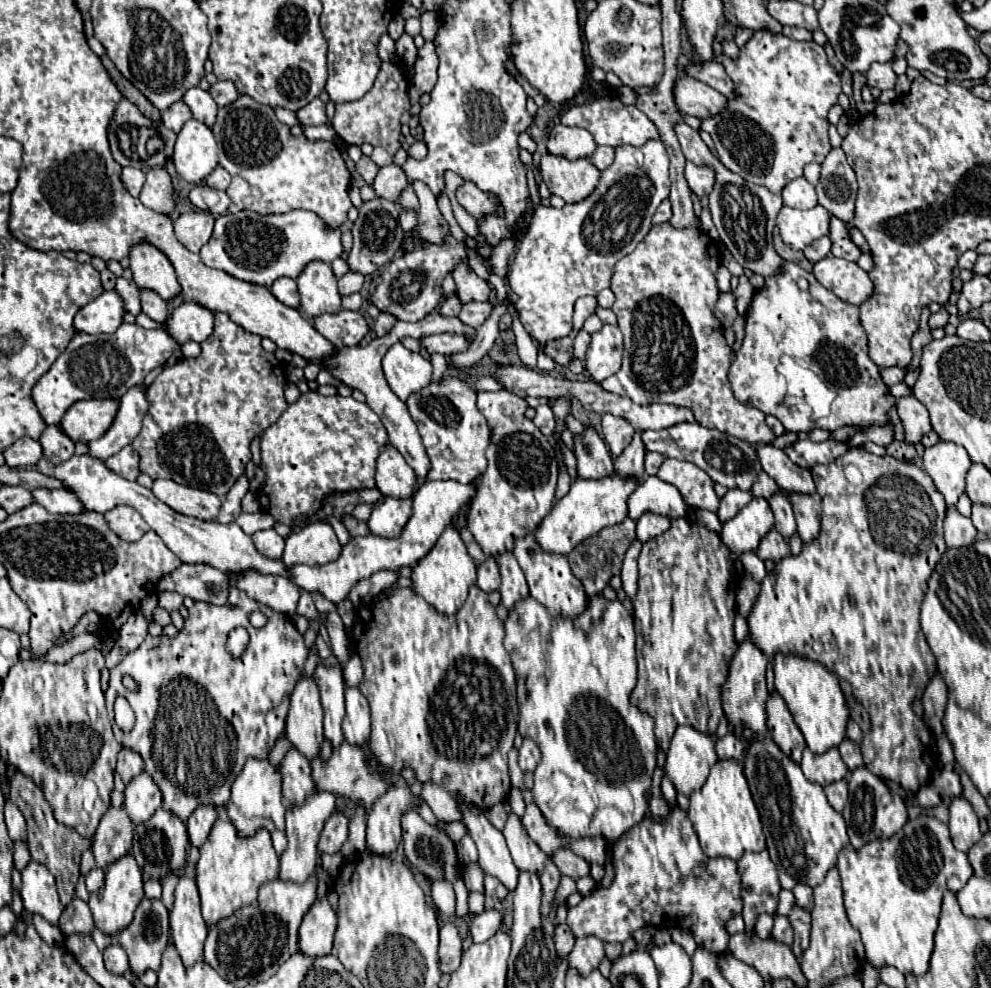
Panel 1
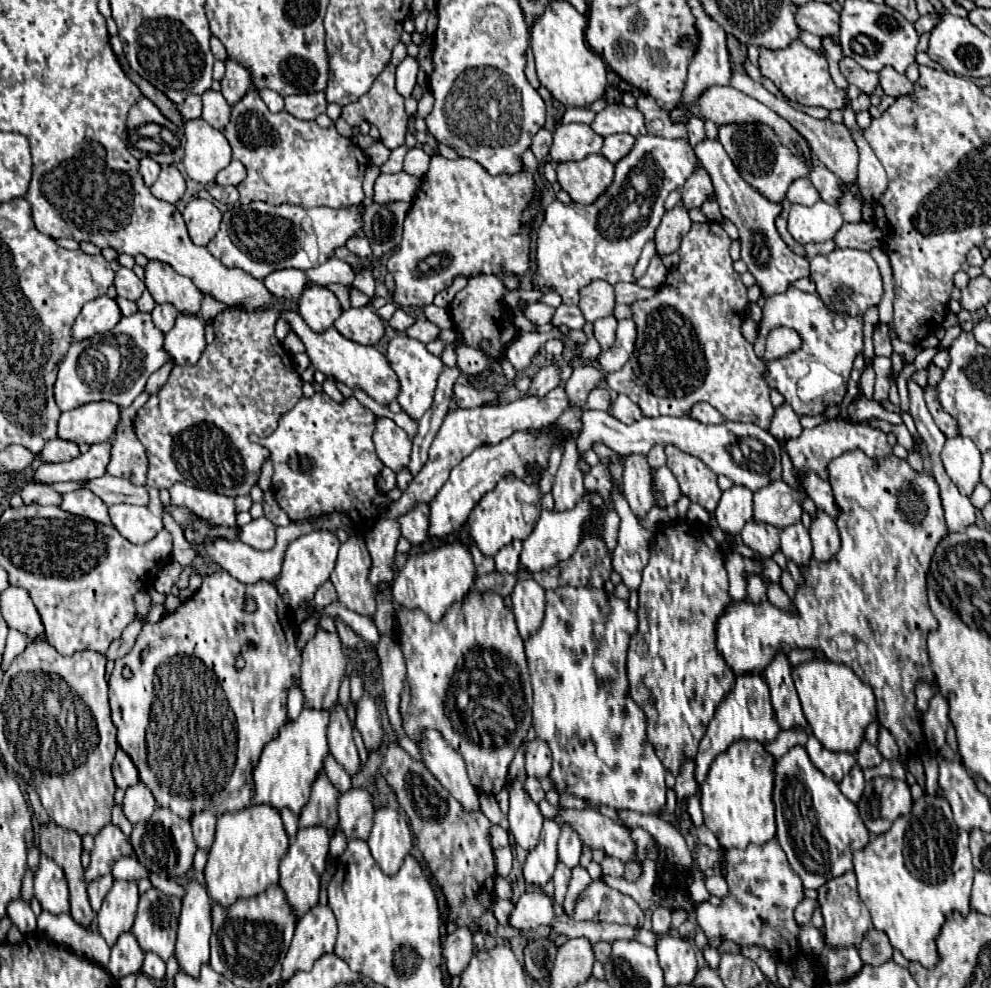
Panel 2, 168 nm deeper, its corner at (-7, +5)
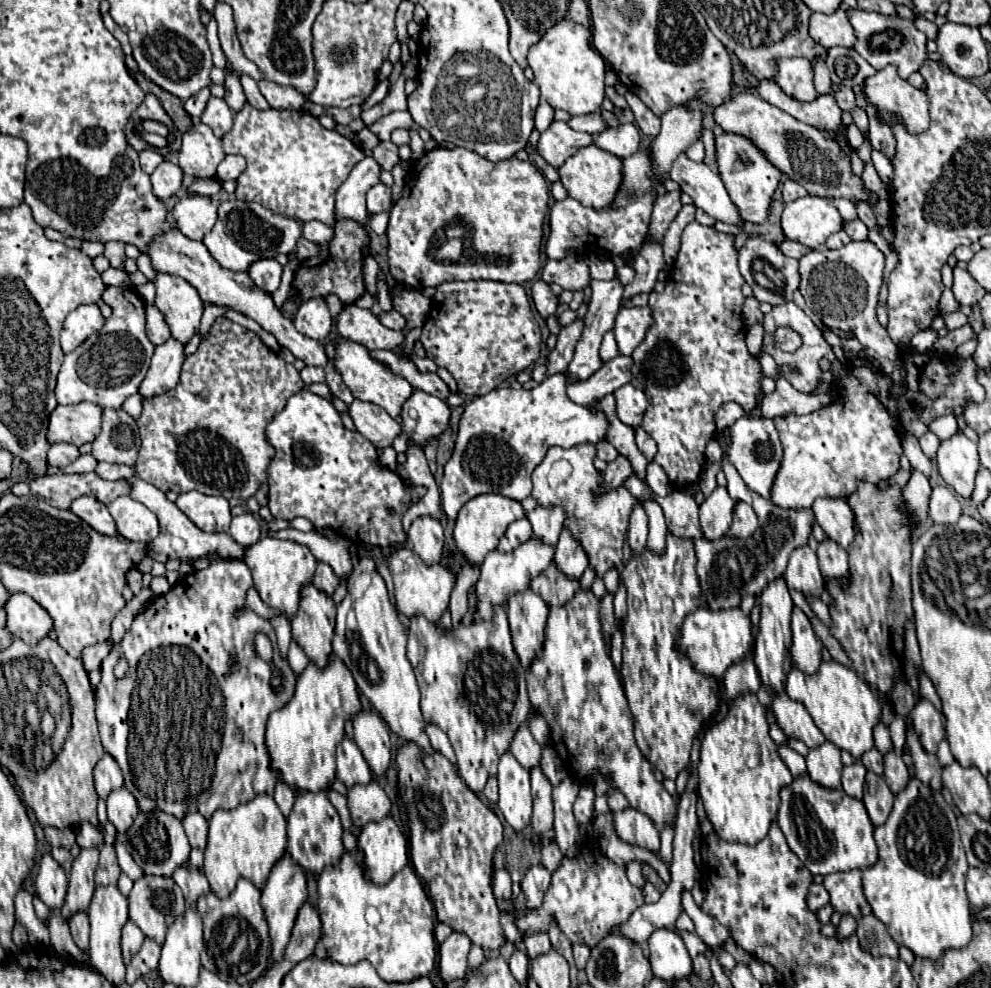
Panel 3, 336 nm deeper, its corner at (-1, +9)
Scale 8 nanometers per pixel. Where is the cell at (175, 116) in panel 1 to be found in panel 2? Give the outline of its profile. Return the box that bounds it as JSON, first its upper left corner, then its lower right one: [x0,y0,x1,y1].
[179,94,201,120]

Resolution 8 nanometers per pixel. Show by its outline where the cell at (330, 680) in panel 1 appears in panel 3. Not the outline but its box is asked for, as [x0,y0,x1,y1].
[337,738,373,788]

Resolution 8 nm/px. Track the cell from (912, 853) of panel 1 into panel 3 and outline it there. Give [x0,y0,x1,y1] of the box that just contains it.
[863,778,971,960]

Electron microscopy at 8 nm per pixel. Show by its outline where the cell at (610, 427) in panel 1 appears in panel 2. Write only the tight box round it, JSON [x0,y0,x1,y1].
[611,394,641,424]

